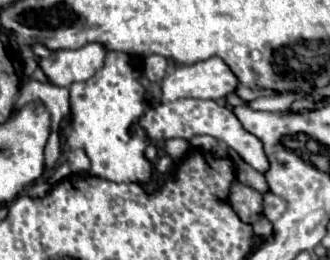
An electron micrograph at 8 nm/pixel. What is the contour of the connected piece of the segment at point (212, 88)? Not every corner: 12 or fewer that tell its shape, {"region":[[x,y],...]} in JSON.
{"region":[[214,56],[176,66],[162,80],[162,102],[218,100],[236,76]]}

